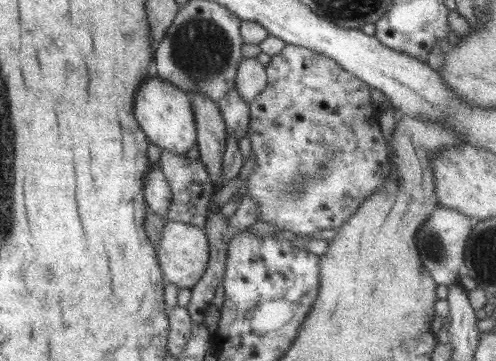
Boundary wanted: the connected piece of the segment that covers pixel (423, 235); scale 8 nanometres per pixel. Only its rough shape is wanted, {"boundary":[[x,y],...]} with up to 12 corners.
{"boundary":[[438,206],[416,232],[438,285],[459,282],[474,222]]}

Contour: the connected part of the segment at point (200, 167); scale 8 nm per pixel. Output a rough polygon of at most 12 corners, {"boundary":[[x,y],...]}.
{"boundary":[[162,150],[169,220],[205,226],[213,184],[204,163]]}

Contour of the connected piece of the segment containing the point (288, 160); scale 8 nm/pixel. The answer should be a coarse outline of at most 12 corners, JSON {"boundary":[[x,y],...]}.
{"boundary":[[285,44],[246,136],[280,232],[344,226],[391,173],[370,86]]}

